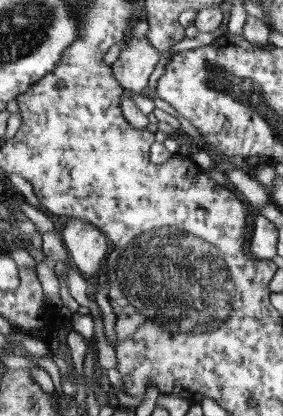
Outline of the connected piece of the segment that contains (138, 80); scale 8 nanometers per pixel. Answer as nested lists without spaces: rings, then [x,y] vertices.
[[[144,17],[134,25],[130,41],[126,41],[117,61],[112,64],[119,84],[136,95],[149,87],[158,60],[162,60],[162,53],[148,41],[149,33],[150,25]]]

